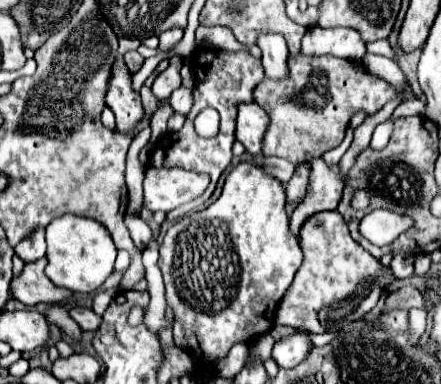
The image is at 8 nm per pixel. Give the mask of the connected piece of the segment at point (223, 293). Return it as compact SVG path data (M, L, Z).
M241 161L225 179L221 197L201 213L185 215L165 235L159 249L159 267L165 279L167 303L175 311L175 319L183 321L195 361L219 361L231 345L251 341L267 333L275 323L275 309L289 289L303 253L289 229L285 213L285 189L279 179L271 177L261 165Z

